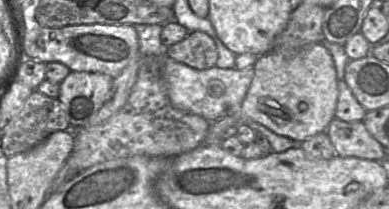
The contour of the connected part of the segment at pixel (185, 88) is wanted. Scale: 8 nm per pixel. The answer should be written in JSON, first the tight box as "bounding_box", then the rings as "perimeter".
{"bounding_box":[160,55,299,153],"perimeter":[[[166,55],[161,57],[160,61],[161,78],[168,98],[175,108],[203,117],[212,123],[223,117],[235,118],[247,124],[253,131],[262,133],[269,141],[273,153],[281,153],[299,145],[290,138],[277,135],[255,121],[244,120],[241,106],[254,78],[255,71],[253,66],[242,70],[218,68],[215,66],[205,70],[198,70],[174,61]]]}

